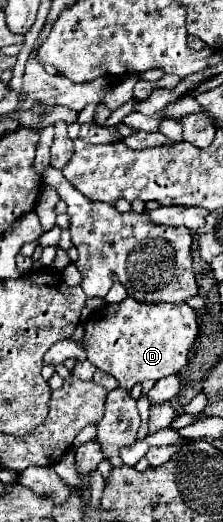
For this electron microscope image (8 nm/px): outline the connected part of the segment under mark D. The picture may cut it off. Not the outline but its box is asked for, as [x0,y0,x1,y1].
[82,296,196,390]

